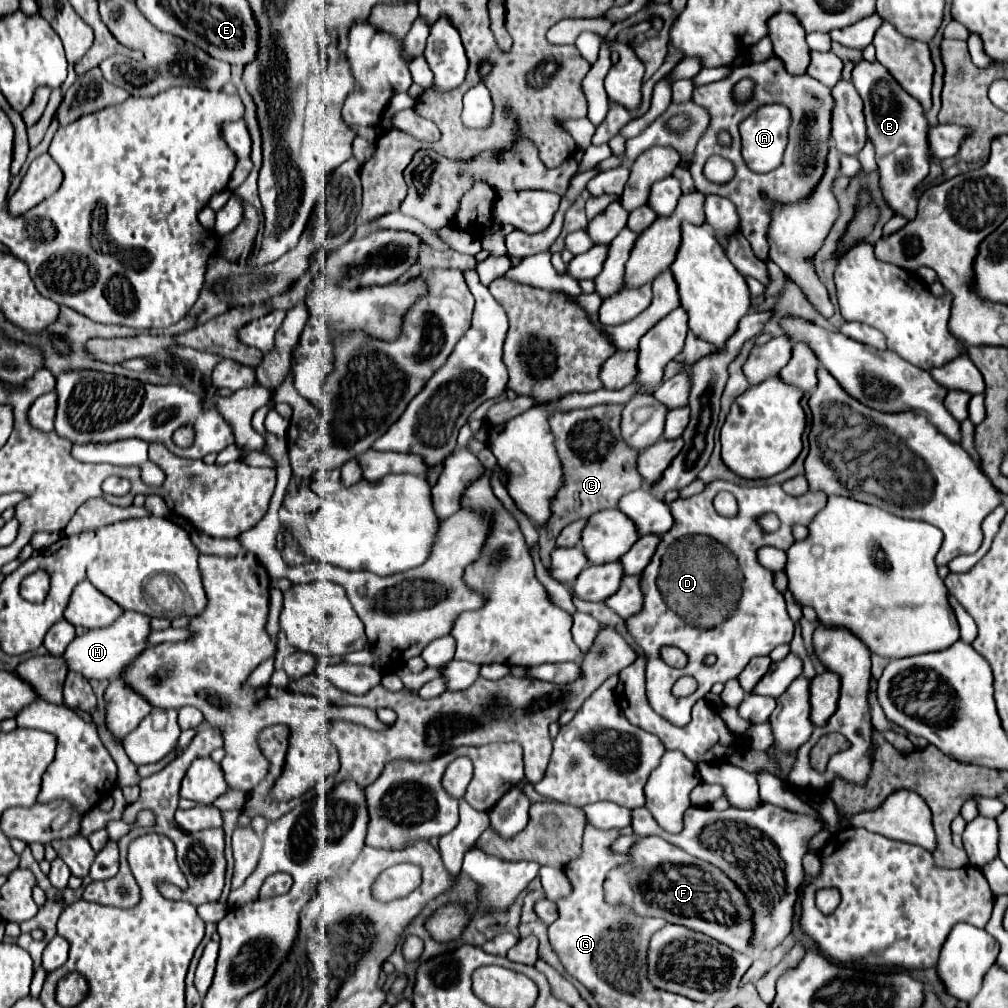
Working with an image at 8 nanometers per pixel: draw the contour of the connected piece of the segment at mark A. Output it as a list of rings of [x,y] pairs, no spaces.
[[[766,104],[760,106],[754,114],[750,114],[740,124],[740,136],[742,136],[742,156],[748,162],[748,168],[752,172],[770,172],[782,162],[782,154],[788,146],[788,130],[792,124],[792,114],[782,104]]]

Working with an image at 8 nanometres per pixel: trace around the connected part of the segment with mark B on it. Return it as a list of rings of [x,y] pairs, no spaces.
[[[860,60],[852,70],[852,82],[864,102],[864,116],[868,126],[868,138],[876,148],[876,162],[880,170],[882,192],[896,214],[904,214],[908,220],[916,216],[916,196],[914,188],[928,174],[928,124],[922,106],[908,96],[900,84],[890,76],[890,72],[878,62]]]

